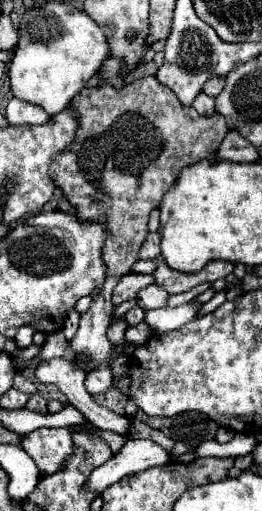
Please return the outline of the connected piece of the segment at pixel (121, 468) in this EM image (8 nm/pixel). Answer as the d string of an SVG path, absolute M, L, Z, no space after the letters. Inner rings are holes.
M127 440L125 446L113 454L105 464L95 468L83 490L101 494L111 484L119 482L123 476L143 472L145 468L161 466L169 462L169 452L151 440Z

